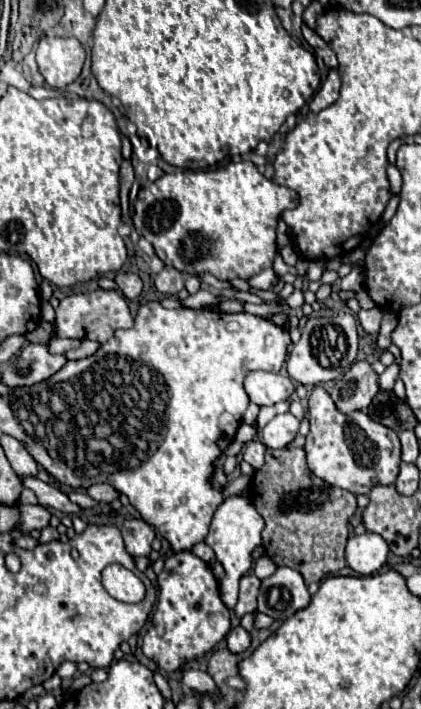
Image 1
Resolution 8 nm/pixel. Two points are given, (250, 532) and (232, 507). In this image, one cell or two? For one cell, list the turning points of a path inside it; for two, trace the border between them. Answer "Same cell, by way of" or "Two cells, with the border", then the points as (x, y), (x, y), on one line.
Same cell, by way of (246, 516)

